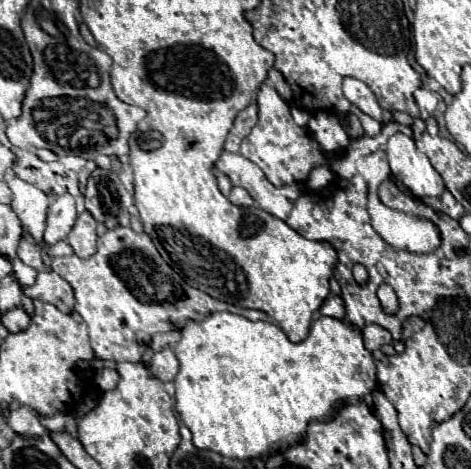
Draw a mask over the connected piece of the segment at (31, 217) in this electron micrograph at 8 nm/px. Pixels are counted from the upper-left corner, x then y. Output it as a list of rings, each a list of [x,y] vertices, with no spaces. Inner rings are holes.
[[[11,178],[7,180],[7,184],[13,192],[11,208],[21,220],[21,226],[35,238],[37,244],[45,244],[43,230],[45,230],[45,218],[47,218],[47,208],[49,208],[47,194],[39,190],[37,186],[23,182],[21,178]]]

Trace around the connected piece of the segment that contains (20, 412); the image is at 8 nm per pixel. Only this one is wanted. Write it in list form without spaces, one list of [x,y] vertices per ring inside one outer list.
[[[19,406],[11,412],[9,416],[9,426],[19,434],[19,436],[43,436],[47,430],[41,426],[37,420],[35,412],[29,406]]]

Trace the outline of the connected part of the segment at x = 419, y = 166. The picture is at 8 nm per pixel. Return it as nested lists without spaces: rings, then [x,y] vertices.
[[[401,132],[393,134],[387,142],[385,154],[391,166],[391,174],[405,186],[411,198],[439,198],[445,192],[445,182],[441,174],[431,166],[429,158],[417,150],[411,136],[405,136]]]

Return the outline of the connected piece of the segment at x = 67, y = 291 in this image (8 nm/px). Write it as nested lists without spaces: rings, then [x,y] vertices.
[[[43,272],[43,274],[37,274],[37,282],[33,288],[27,288],[25,294],[31,298],[31,300],[43,300],[43,302],[49,302],[53,306],[57,306],[61,312],[71,312],[73,310],[73,304],[75,304],[75,292],[71,290],[69,282],[59,278],[59,274],[49,274],[49,272]]]

